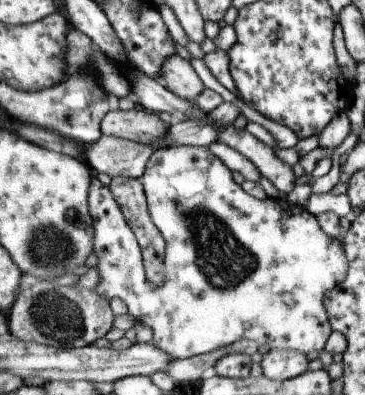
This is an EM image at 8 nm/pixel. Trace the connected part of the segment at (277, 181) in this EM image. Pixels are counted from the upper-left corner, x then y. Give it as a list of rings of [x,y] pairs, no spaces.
[[[227,124],[219,132],[220,140],[227,143],[231,148],[235,148],[246,156],[259,168],[262,176],[269,179],[270,182],[285,196],[291,194],[295,186],[295,176],[291,166],[281,161],[275,148],[272,150],[269,144],[261,142],[256,136],[253,136],[249,130],[235,128],[233,124]]]

